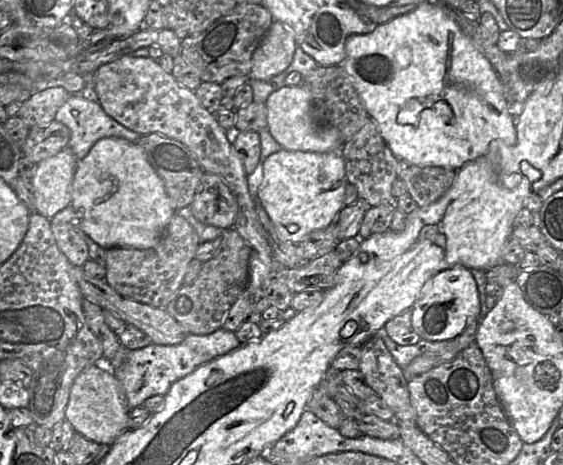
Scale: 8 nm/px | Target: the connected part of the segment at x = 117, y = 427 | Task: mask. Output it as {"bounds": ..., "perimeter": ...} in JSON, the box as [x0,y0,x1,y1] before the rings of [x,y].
{"bounds":[65,365,128,445],"perimeter":[[[90,365],[75,378],[70,389],[65,420],[80,435],[100,445],[112,445],[128,429],[128,407],[124,389],[107,367]]]}

